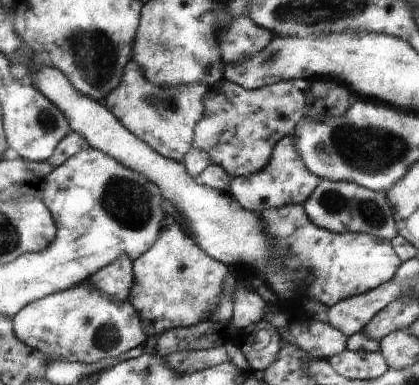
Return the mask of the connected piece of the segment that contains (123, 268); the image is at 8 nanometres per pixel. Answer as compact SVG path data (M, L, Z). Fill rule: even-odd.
M124 257L96 271L88 282L92 283L92 287L98 287L100 291L106 292L112 299L124 301L124 299L130 299L134 279L134 263L128 257Z

